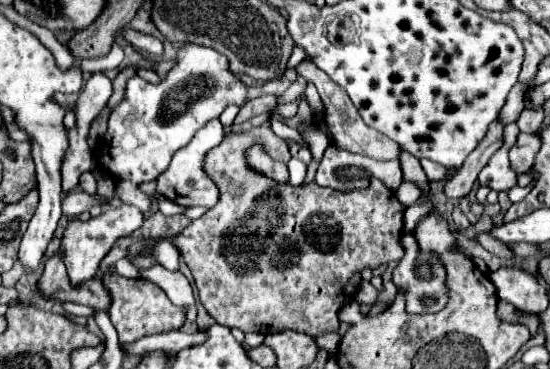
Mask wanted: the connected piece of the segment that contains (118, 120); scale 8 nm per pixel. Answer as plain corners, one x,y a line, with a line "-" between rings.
192,42
184,44
178,50
178,58
176,58
174,68
166,74
166,78
160,84
150,84
150,82
134,76
134,82
128,82
128,86
126,86
124,100
110,114
108,130
106,130
104,138
96,146
98,164
114,178
116,196
120,198
120,202
136,206
142,212
148,210
152,202
138,186
142,182
156,180
160,176
160,172
164,172
168,168
170,158
174,156
174,152
178,148
186,146
192,140
192,136
204,124
208,124
210,120
218,118
228,104
236,104
238,108
242,108
248,102
246,94
248,94
248,86
232,74
224,54
220,54
220,52
212,50
212,48
204,48
204,46
192,44

